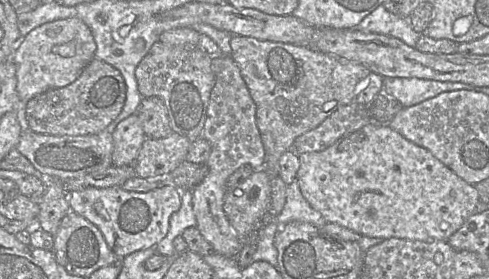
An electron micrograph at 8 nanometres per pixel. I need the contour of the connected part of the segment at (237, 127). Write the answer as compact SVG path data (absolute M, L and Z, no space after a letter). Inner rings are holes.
M216 55L211 61L215 82L210 93L201 137L208 141L211 153L206 162L208 174L191 190L196 228L212 245L214 252L236 258L243 240L232 228L223 209L228 177L243 165L260 169L266 163L266 151L256 124L256 105L231 56Z

